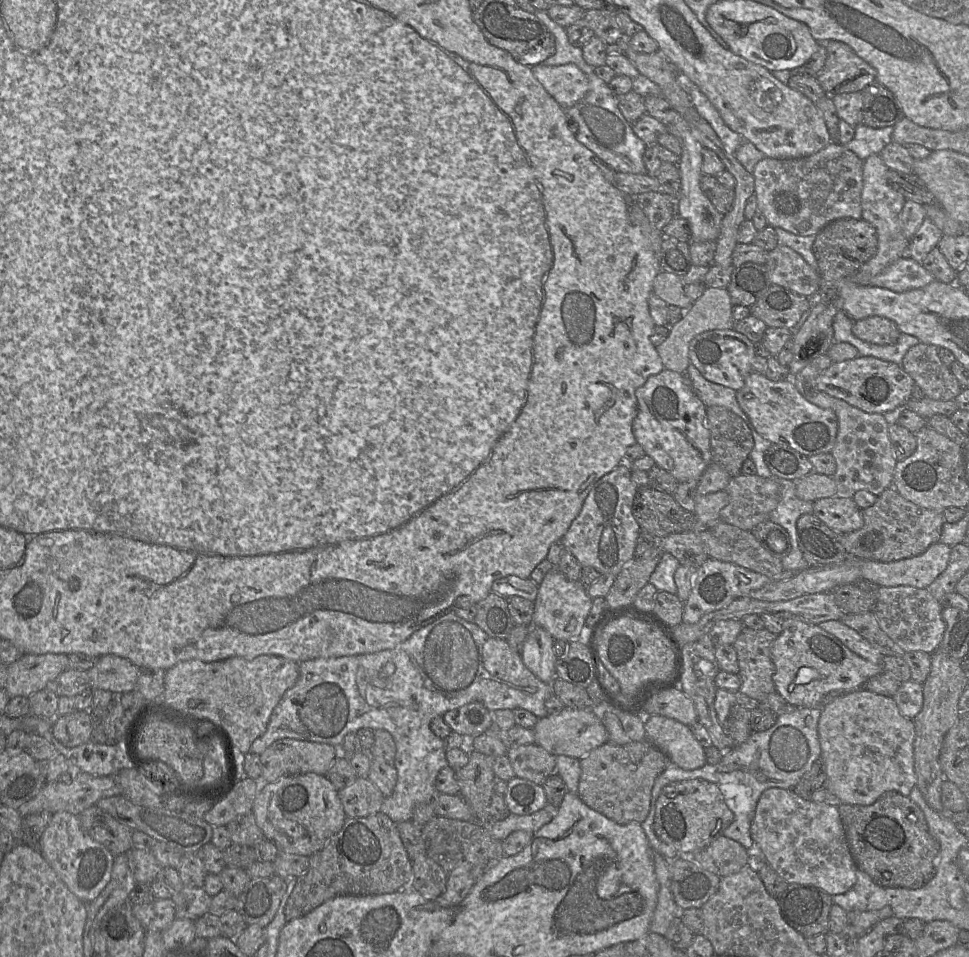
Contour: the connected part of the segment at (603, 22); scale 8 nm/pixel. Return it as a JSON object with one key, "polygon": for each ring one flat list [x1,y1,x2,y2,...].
{"polygon":[[605,7,603,9,587,10,584,13,583,20,593,30,594,35,608,45,625,40,615,9]]}

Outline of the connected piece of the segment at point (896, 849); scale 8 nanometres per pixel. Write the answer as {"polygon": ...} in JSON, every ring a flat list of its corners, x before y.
{"polygon":[[890,791,872,805,840,804,838,810,857,868,867,873,876,884,888,888,919,889,934,877,935,859,940,851,940,845,930,834,923,811,908,796]]}

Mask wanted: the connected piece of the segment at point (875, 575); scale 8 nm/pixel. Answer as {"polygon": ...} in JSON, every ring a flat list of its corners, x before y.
{"polygon":[[938,542,924,553,893,562,861,561,861,577,877,587,912,586,926,589,945,571,951,547]]}

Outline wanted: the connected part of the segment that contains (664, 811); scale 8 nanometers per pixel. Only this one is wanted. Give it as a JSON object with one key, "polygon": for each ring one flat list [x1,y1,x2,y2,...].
{"polygon":[[696,778,672,782,661,789,655,804,653,829,664,843,674,847,681,856,690,856,722,835,732,823,733,812,727,807,719,787]]}

